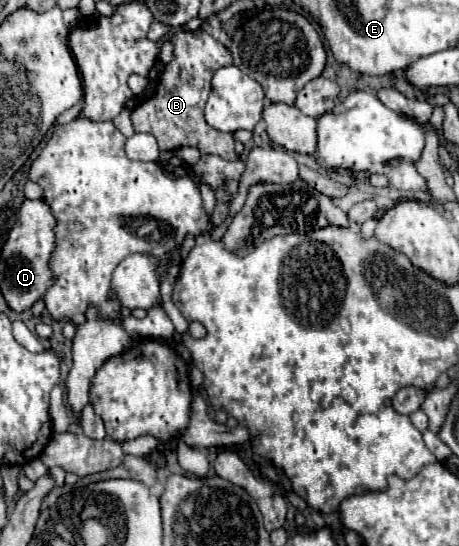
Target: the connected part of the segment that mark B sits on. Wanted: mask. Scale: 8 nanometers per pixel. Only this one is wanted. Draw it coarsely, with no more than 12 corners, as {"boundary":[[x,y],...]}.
{"boundary":[[201,28],[171,36],[155,96],[131,114],[161,150],[237,160],[203,106],[231,52]]}

